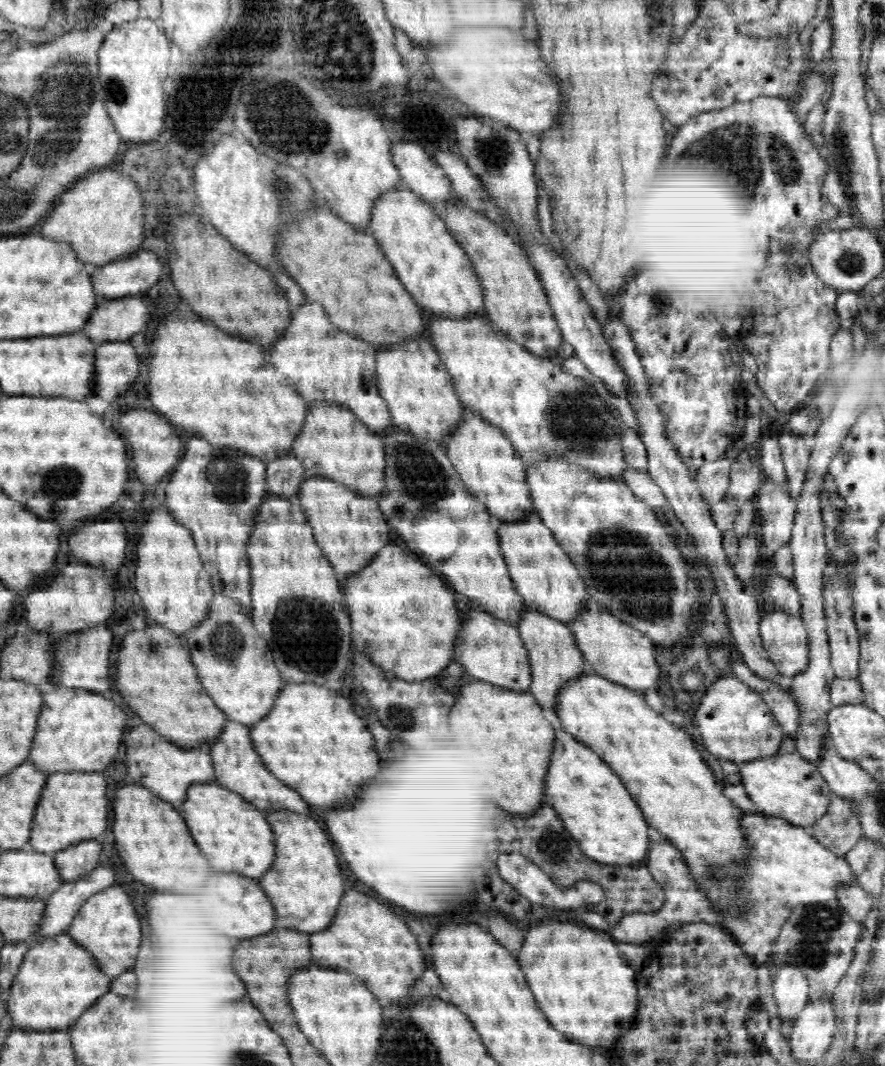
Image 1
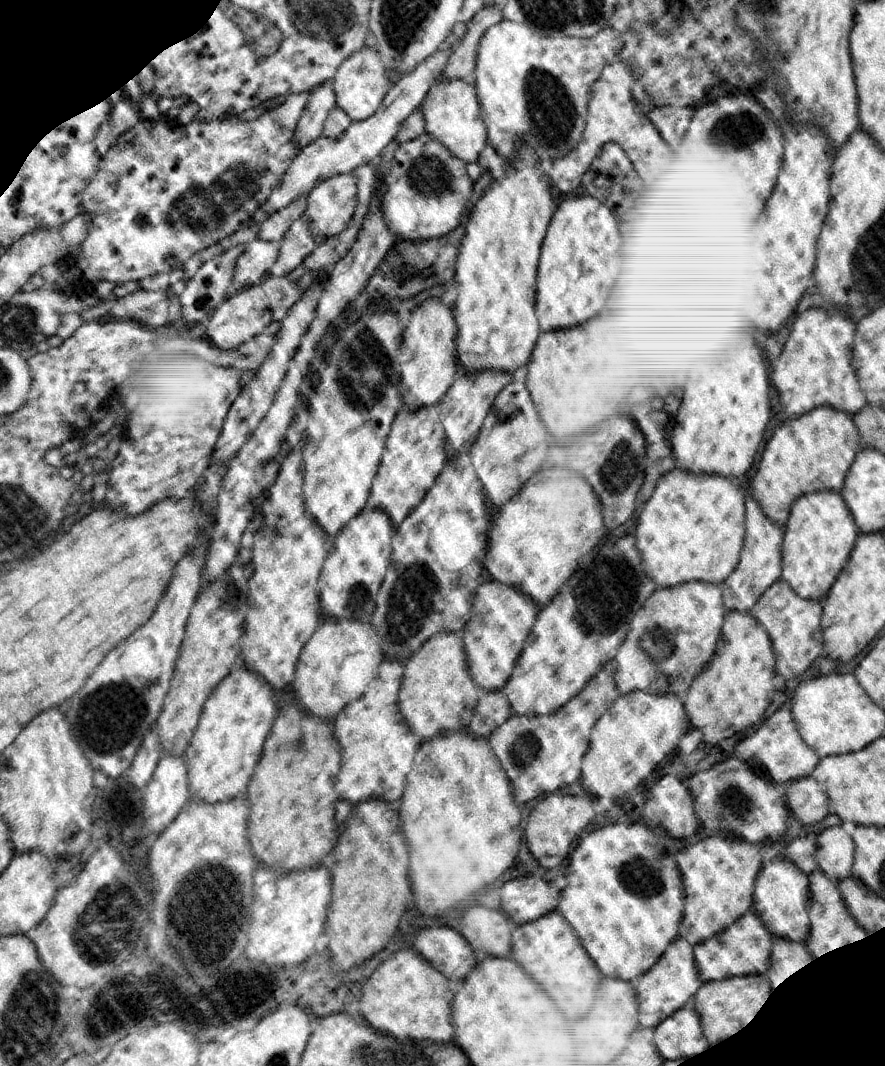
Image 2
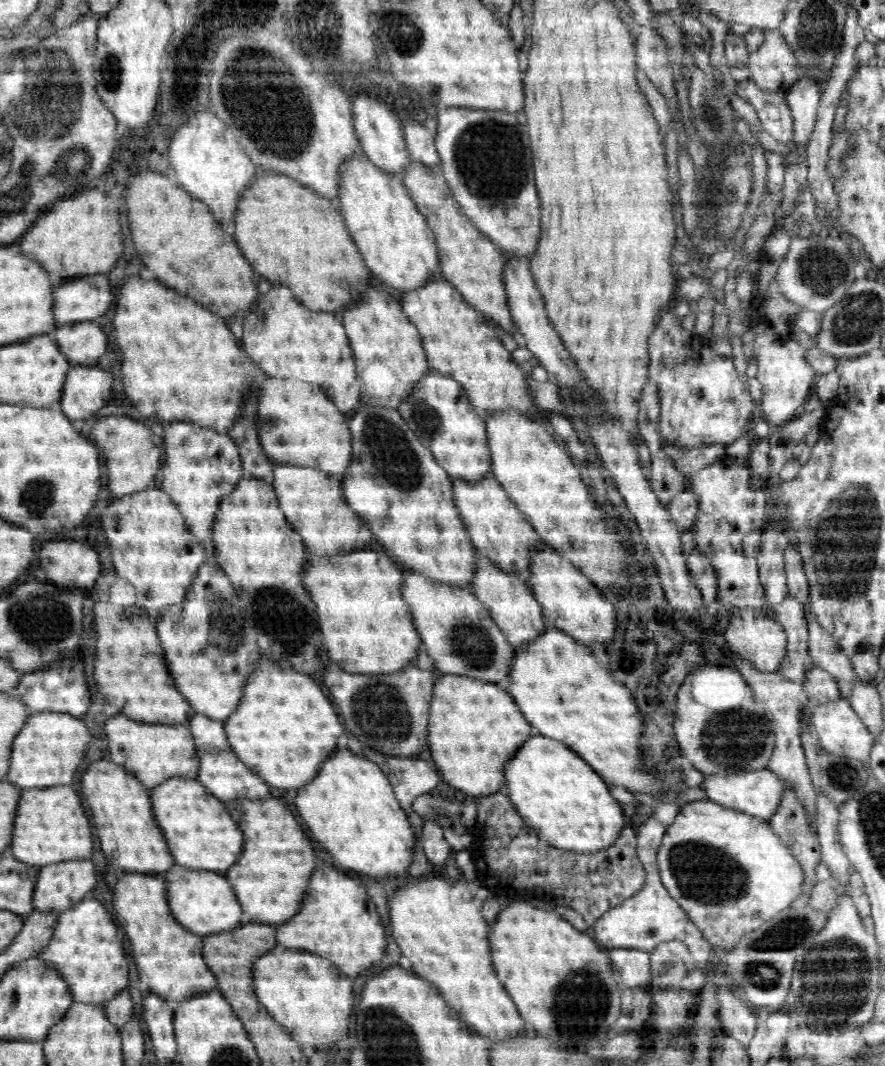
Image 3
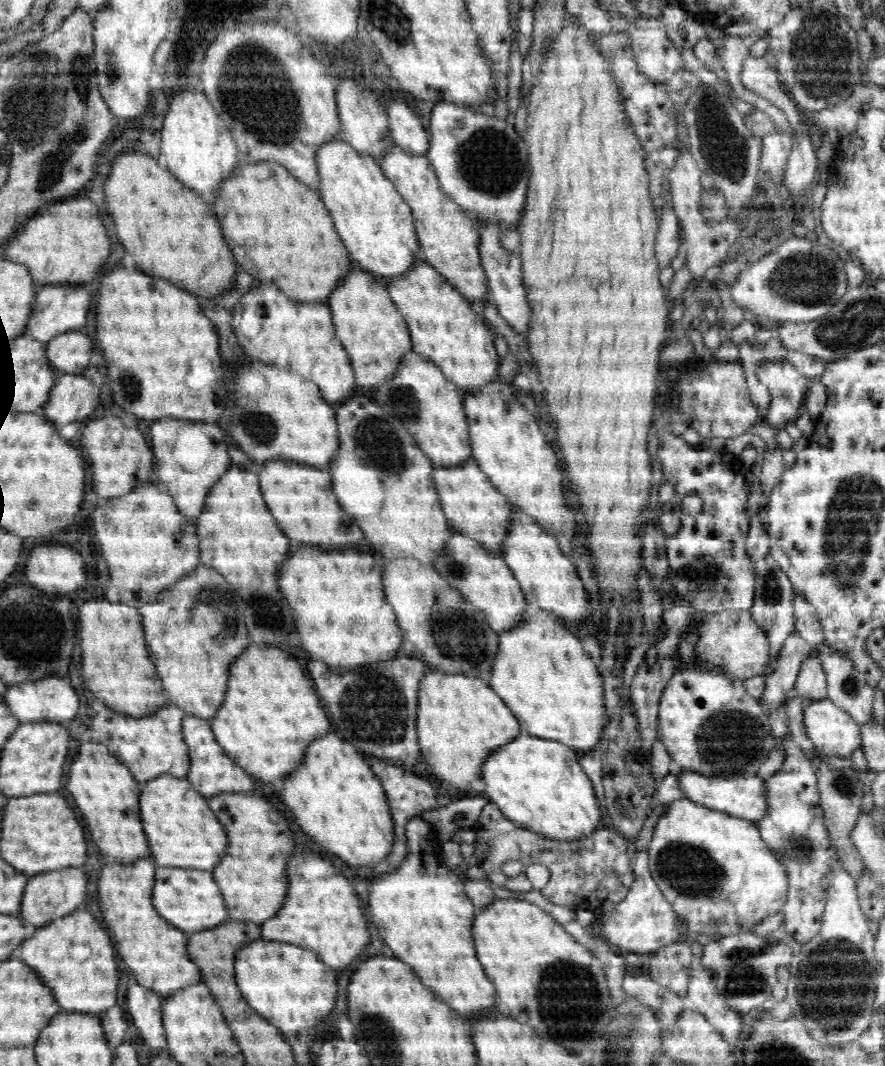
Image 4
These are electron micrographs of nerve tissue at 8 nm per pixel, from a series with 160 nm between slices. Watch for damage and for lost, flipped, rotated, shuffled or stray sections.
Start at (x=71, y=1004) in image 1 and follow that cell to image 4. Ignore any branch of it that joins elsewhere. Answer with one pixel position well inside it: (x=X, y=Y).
(x=12, y=1009)

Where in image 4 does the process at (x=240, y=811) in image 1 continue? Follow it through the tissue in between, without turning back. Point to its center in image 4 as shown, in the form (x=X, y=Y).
(x=186, y=835)

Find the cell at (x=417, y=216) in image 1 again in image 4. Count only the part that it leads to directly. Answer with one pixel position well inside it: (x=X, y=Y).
(x=373, y=220)

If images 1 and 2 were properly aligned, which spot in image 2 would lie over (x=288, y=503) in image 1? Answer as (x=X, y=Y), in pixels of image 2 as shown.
(x=510, y=675)

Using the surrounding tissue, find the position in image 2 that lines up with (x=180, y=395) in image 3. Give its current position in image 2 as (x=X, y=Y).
(x=488, y=826)

